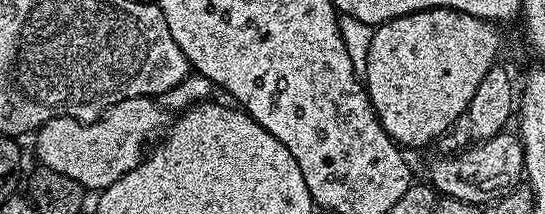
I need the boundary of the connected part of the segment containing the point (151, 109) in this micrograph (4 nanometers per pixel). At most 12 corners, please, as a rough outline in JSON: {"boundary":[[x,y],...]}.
{"boundary":[[152,98],[94,121],[52,117],[35,153],[102,191],[145,156],[164,110]]}

